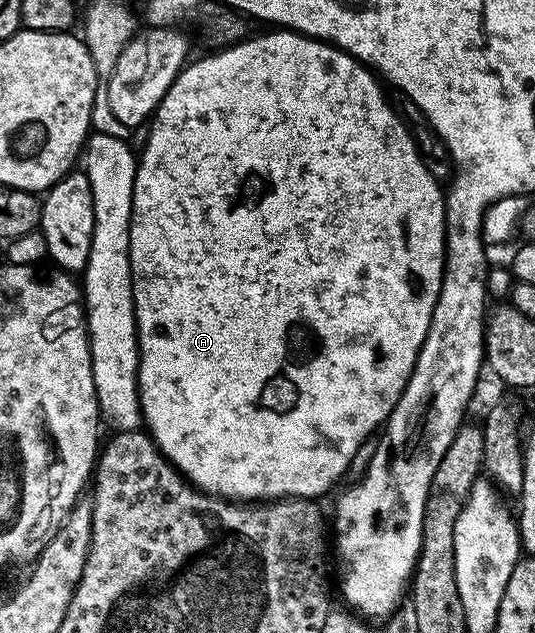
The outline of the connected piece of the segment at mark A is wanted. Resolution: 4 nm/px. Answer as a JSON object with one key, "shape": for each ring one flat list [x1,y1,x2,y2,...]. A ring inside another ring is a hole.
{"shape":[[282,27,282,28,279,28,279,29,278,29,278,30,277,30,277,31,270,31,270,32,274,32,274,33,262,33,262,34,260,34,260,35,259,35,259,37,254,37,254,35,250,35,250,36,247,36,247,38,246,38,246,40,244,40,244,41,240,41,240,42,238,42,238,44,236,44,236,45,228,45,228,46,226,46,226,48,224,48,224,49,220,49,220,50,217,50,217,51,214,51,214,52,211,52,211,54,212,54,212,55,211,55,211,57,202,57,202,58,200,58,200,59,199,59,199,61,194,61,194,60,191,60,191,61,190,61,190,62,189,62,189,64,187,64,187,65,186,65,186,66,185,66,185,68,183,68,183,70,182,70,182,72,181,72,181,73,179,73,179,75,178,75,178,78,176,78,176,79,175,79,175,81,174,81,174,82,173,82,173,83,172,83,172,87,168,87,168,91,167,91,167,92,166,92,166,94,165,94,165,95,164,95,164,99,163,99,163,100,162,100,162,101,161,101,161,102,160,102,160,103,159,103,159,104,158,104,158,107,157,107,157,109,155,109,155,110,154,110,154,115,153,115,153,118,152,118,152,120,151,120,151,121,150,121,150,122,149,122,149,124,150,124,150,138,148,138,148,139,147,139,147,143,146,143,146,147,145,147,145,149,143,149,143,151,142,151,142,152,141,152,141,153,140,153,140,156,139,156,139,157,138,157,138,158,137,158,137,162,138,162,138,170,137,170,137,171,136,171,136,179,135,179,135,180,134,180,134,194,133,194,133,195,132,195,132,223,131,223,131,224,130,224,130,274,131,274,131,275,132,275,132,295,133,295,133,296,134,296,134,318,135,318,135,319,136,319,136,323,137,323,137,324,138,324,138,402,140,402,140,403,141,403,141,404,142,404,142,419,143,419,143,422,144,422,144,425,145,425,145,428,146,428,146,429,147,429,147,430,148,430,148,432,149,432,149,434,150,434,150,436,151,436,151,437,153,437,153,438,154,438,154,441,155,441,155,443,157,443,157,444,158,444,158,449,159,449,159,450,160,450,160,452,161,452,161,453,162,453,162,456,163,456,163,457,165,457,165,458,166,458,166,460,167,460,167,461,169,461,169,462,170,462,170,464,171,464,171,465,173,465,173,466,174,466,174,468,175,468,175,469,177,469,177,470,178,470,178,472,179,472,179,473,181,473,181,474,182,474,182,476,183,476,183,477,185,477,185,478,186,478,186,480,187,480,187,481,189,481,189,482,190,482,190,484,191,484,191,485,193,485,193,486,194,486,194,488,196,488,196,489,201,489,201,490,202,490,202,492,203,492,203,493,208,493,208,494,210,494,210,496,211,496,211,497,220,497,220,498,223,498,223,499,225,499,225,500,228,500,228,501,241,501,241,502,243,502,243,503,265,503,265,502,267,502,267,501,269,501,269,500,271,500,271,499,281,499,281,498,284,498,284,497,308,497,308,498,311,498,311,499,318,499,318,498,321,498,321,496,320,496,320,495,321,495,321,493,326,493,326,492,328,492,328,491,329,491,329,489,330,489,330,488,332,488,332,487,333,487,333,485,334,485,334,484,336,484,336,483,337,483,337,481,338,481,338,480,340,480,340,479,341,479,341,477,342,477,342,476,343,476,343,478,345,478,345,477,346,477,346,476,347,476,347,473,348,473,348,470,349,470,349,468,350,468,350,464,351,464,351,463,352,463,352,457,353,457,353,456,354,456,354,455,356,455,356,451,357,451,357,448,358,448,358,447,360,447,360,445,361,445,361,444,362,444,362,443,364,443,364,441,365,441,365,440,366,440,366,439,368,439,368,438,369,438,369,437,373,437,373,436,375,436,375,434,377,434,377,433,378,433,378,432,379,432,379,430,381,430,381,429,382,429,382,428,383,428,383,426,385,426,385,424,386,424,386,422,387,422,387,421,389,421,389,419,390,419,390,416,391,416,391,415,392,415,392,411,393,411,393,410,394,410,394,408,395,408,395,407,396,407,396,403,397,403,397,402,398,402,398,400,399,400,399,399,400,399,400,395,401,395,401,394,402,394,402,392,403,392,403,391,404,391,404,387,405,387,405,386,406,386,406,384,407,384,407,383,408,383,408,379,409,379,409,378,410,378,410,376,411,376,411,375,412,375,412,371,413,371,413,370,414,370,414,364,415,364,415,363,416,363,416,359,417,359,417,358,418,358,418,356,419,356,419,355,420,355,420,347,421,347,421,346,422,346,422,344,423,344,423,343,424,343,424,339,425,339,425,338,426,338,426,336,427,336,427,335,428,335,428,327,429,327,429,326,430,326,430,324,431,324,431,323,432,323,432,311,433,311,433,310,434,310,434,308,435,308,435,307,436,307,436,303,437,303,437,302,438,302,438,296,439,296,439,295,440,295,440,287,441,287,441,286,442,286,442,273,443,273,443,272,444,272,444,271,445,271,445,269,446,269,446,199,445,199,445,196,444,196,444,189,443,189,443,186,442,186,442,185,441,185,441,184,440,184,440,182,438,182,438,180,436,180,436,179,435,179,435,177,433,177,433,175,432,175,432,174,431,174,431,173,430,173,430,172,429,172,429,171,428,171,428,167,424,167,424,163,423,163,423,162,422,162,422,156,421,156,421,155,420,155,420,154,418,154,418,148,417,148,417,147,416,147,416,143,415,143,415,142,414,142,414,140,413,140,413,139,412,139,412,135,411,135,411,134,410,134,410,130,409,130,409,129,407,129,407,128,406,128,406,123,405,123,405,120,403,120,403,118,402,118,402,117,401,117,401,116,400,116,400,114,399,114,399,112,398,112,398,110,397,110,397,109,395,109,395,108,394,108,394,106,393,106,393,104,391,104,391,102,390,102,390,101,389,101,389,100,388,100,388,97,387,97,387,101,386,101,386,93,385,93,385,91,384,91,384,90,382,90,382,85,383,85,383,82,382,82,382,81,381,81,381,80,379,80,379,78,378,78,378,77,377,77,377,76,375,76,375,74,374,74,374,73,373,73,373,72,371,72,371,70,370,70,370,69,369,69,369,68,367,68,367,66,365,66,365,65,363,65,363,64,362,64,362,62,361,62,361,61,358,61,358,60,356,60,356,59,355,59,355,57,354,57,354,56,353,56,353,55,351,55,351,54,350,54,350,53,345,53,345,52,344,52,344,51,343,51,343,50,342,50,342,49,340,49,340,48,338,48,338,46,337,46,337,45,335,45,335,44,333,44,333,43,327,43,327,42,324,42,324,41,319,41,319,40,318,40,318,38,316,38,316,37,308,37,308,36,306,36,306,34,305,34,305,33,296,33,296,32,293,32,293,31,291,31,291,30,289,30,289,29,287,29,287,28,285,28,285,27]]}

